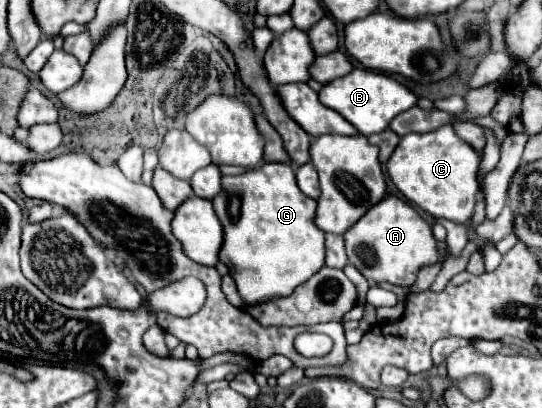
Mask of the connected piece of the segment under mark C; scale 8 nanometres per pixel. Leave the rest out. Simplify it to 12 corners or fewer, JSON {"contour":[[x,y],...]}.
{"contour":[[452,124],[402,136],[386,164],[434,218],[462,222],[486,272],[502,254],[470,229],[480,154]]}

